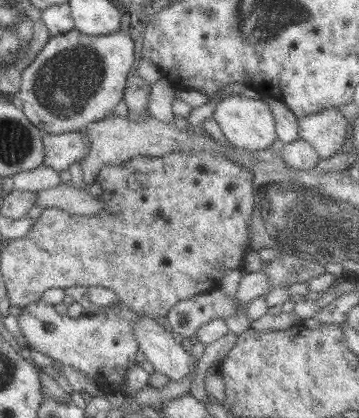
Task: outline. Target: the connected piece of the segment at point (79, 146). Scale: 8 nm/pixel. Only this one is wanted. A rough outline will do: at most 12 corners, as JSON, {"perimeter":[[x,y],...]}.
{"perimeter":[[78,131],[43,133],[40,166],[56,173],[80,164],[89,150]]}

